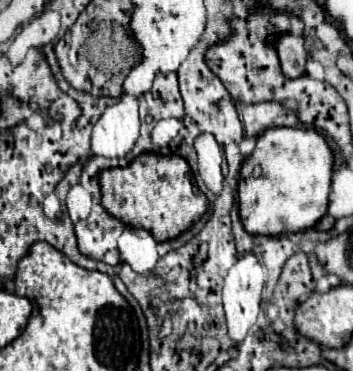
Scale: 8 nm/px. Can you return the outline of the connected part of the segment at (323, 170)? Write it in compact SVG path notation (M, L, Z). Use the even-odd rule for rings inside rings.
M277 126L265 130L257 138L257 146L253 154L249 156L249 164L255 164L261 168L259 178L239 178L239 216L249 234L263 234L263 236L275 236L281 232L301 232L307 228L313 228L319 218L327 212L327 196L331 188L331 172L333 172L333 154L327 146L325 138L315 128L287 128Z

